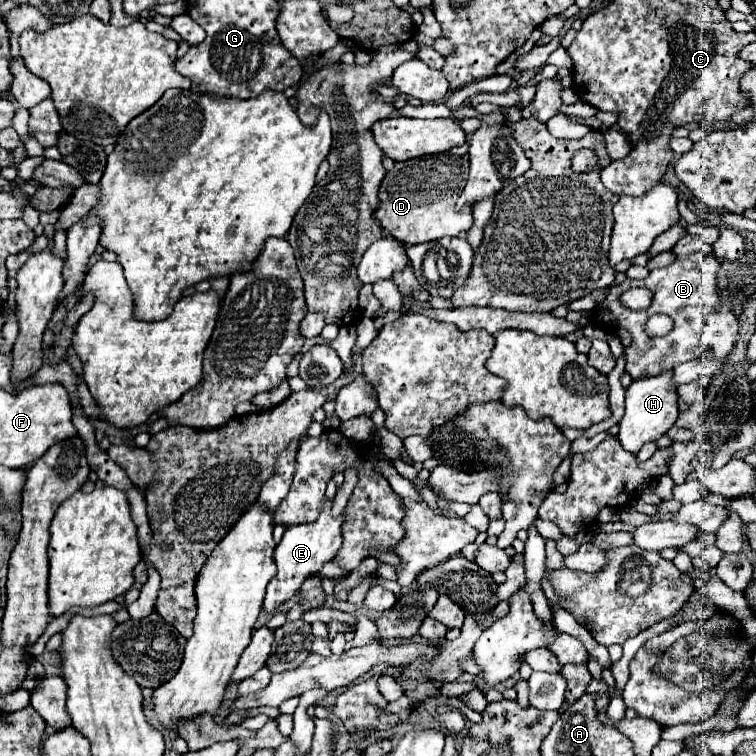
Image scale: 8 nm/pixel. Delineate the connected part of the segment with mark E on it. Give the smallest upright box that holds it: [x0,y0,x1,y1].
[265,498,345,612]

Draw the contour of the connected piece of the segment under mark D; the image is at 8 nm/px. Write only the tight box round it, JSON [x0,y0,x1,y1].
[375,152,473,244]

